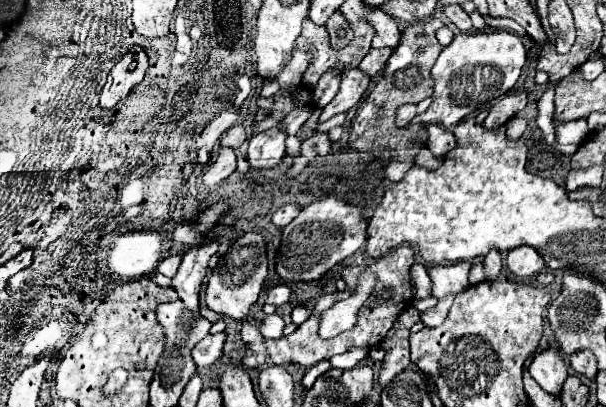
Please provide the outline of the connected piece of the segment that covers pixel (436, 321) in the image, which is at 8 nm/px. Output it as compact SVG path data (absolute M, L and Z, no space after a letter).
M445 296L443 300L437 302L437 306L429 308L427 312L423 312L421 320L425 322L425 326L439 326L439 324L443 324L443 320L447 318L447 312L449 312L449 308L453 304L453 298L455 296Z

